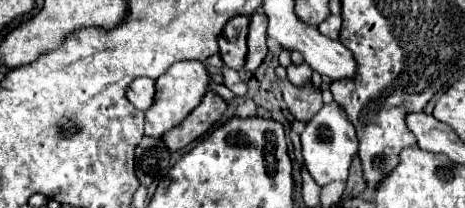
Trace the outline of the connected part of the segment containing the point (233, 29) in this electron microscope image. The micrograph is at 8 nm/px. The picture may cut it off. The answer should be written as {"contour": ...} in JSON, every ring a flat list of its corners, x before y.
{"contour":[[247,16,231,18,219,36,219,56,227,68,241,70,247,54]]}

